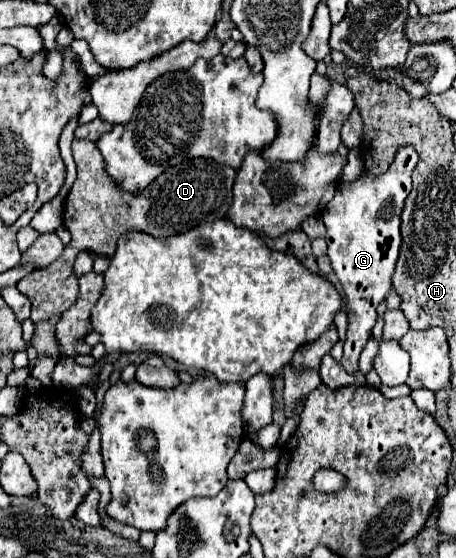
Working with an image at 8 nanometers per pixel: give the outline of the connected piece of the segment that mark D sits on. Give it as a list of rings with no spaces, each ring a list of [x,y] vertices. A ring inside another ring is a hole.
[[[74,140],[72,152],[78,178],[64,204],[64,228],[68,228],[72,234],[70,246],[76,252],[88,250],[110,258],[114,254],[110,230],[118,234],[128,230],[144,230],[152,236],[174,236],[188,232],[202,222],[226,218],[232,206],[232,184],[236,170],[230,166],[220,166],[210,158],[192,158],[180,166],[172,166],[140,194],[124,194],[120,188],[116,188],[112,178],[108,178],[108,172],[104,170],[104,158],[100,150],[96,150],[94,142]],[[104,214],[112,214],[112,228],[104,226]]]

